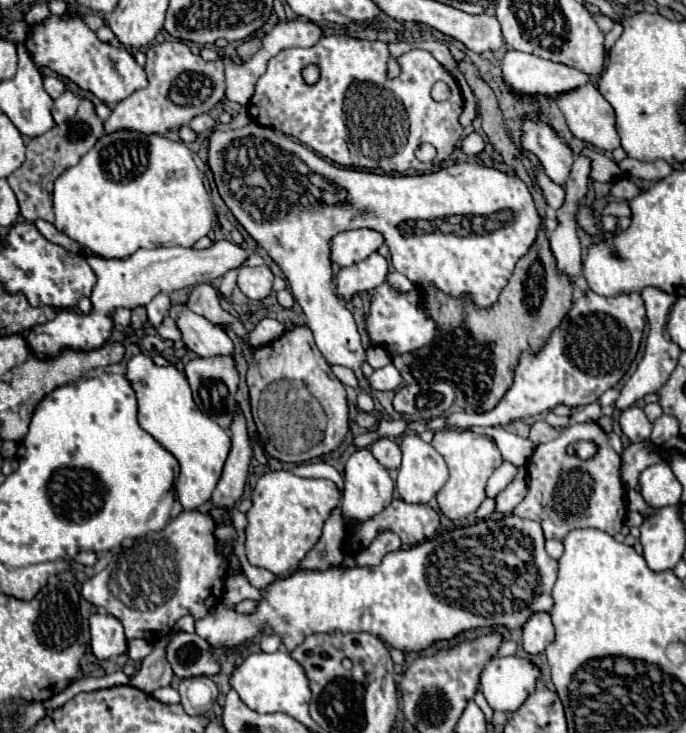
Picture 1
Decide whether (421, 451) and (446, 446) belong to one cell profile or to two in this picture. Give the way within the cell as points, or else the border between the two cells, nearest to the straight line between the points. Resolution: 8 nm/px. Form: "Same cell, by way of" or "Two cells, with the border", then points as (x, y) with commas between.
Two cells, with the border (431, 443), (431, 446), (439, 452), (447, 463), (449, 471), (447, 483), (437, 492), (434, 502)

